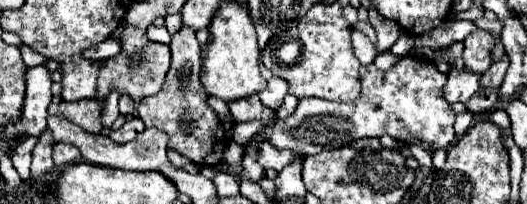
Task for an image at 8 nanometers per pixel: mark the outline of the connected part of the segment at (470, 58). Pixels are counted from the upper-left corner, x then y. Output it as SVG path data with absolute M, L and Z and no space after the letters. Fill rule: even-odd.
M475 29L473 33L469 33L463 41L465 51L463 51L463 61L467 67L471 67L471 71L475 73L483 73L487 71L487 67L491 67L493 63L493 45L495 39L489 31L483 29Z

